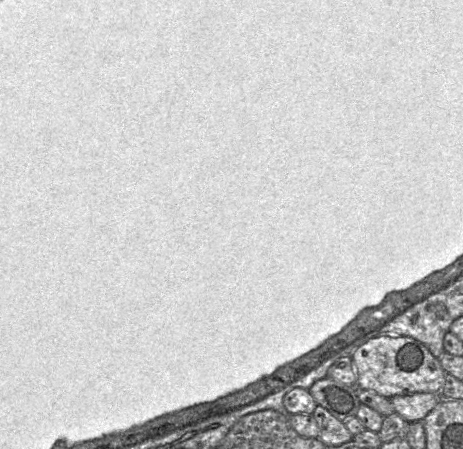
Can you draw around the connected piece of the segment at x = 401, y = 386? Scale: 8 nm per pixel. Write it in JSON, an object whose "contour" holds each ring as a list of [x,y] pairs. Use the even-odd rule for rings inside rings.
{"contour":[[[379,336],[361,345],[352,356],[357,386],[391,399],[415,393],[440,394],[445,371],[426,346],[408,336]]]}

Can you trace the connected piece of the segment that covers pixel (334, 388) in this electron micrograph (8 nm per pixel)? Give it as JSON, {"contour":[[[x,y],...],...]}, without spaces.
{"contour":[[[329,377],[316,381],[309,389],[317,405],[328,410],[338,420],[346,421],[356,416],[360,400],[356,387],[350,387]]]}

